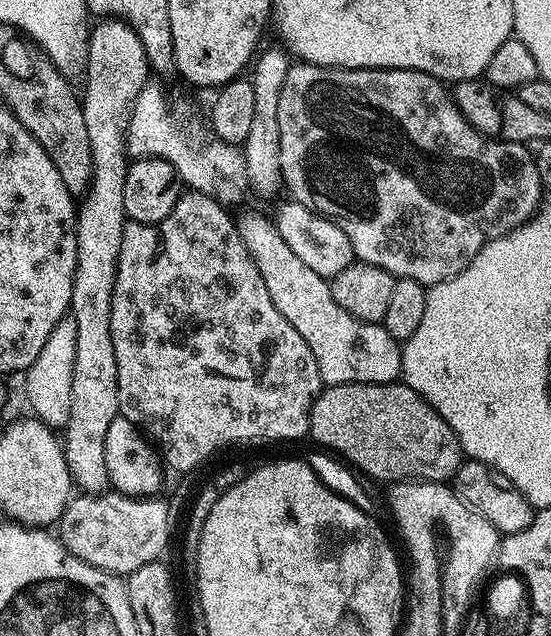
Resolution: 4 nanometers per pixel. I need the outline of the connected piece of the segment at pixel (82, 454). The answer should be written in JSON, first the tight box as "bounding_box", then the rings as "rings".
{"bounding_box":[63,19,151,495],"rings":[[[101,19],[92,26],[89,35],[89,54],[85,56],[84,73],[85,97],[83,93],[80,102],[83,119],[87,123],[87,140],[91,145],[93,178],[89,180],[89,188],[80,198],[77,211],[77,262],[69,304],[69,313],[75,323],[75,375],[71,379],[71,419],[67,419],[63,430],[63,448],[68,480],[76,488],[78,485],[82,494],[100,495],[110,488],[105,458],[107,427],[111,427],[111,419],[119,415],[115,343],[111,343],[111,295],[115,287],[119,247],[123,243],[123,231],[127,224],[123,207],[123,183],[127,183],[131,158],[127,152],[125,136],[129,133],[129,120],[133,117],[135,103],[143,87],[150,84],[151,70],[147,51],[143,51],[143,43],[133,29],[125,21]]]}

